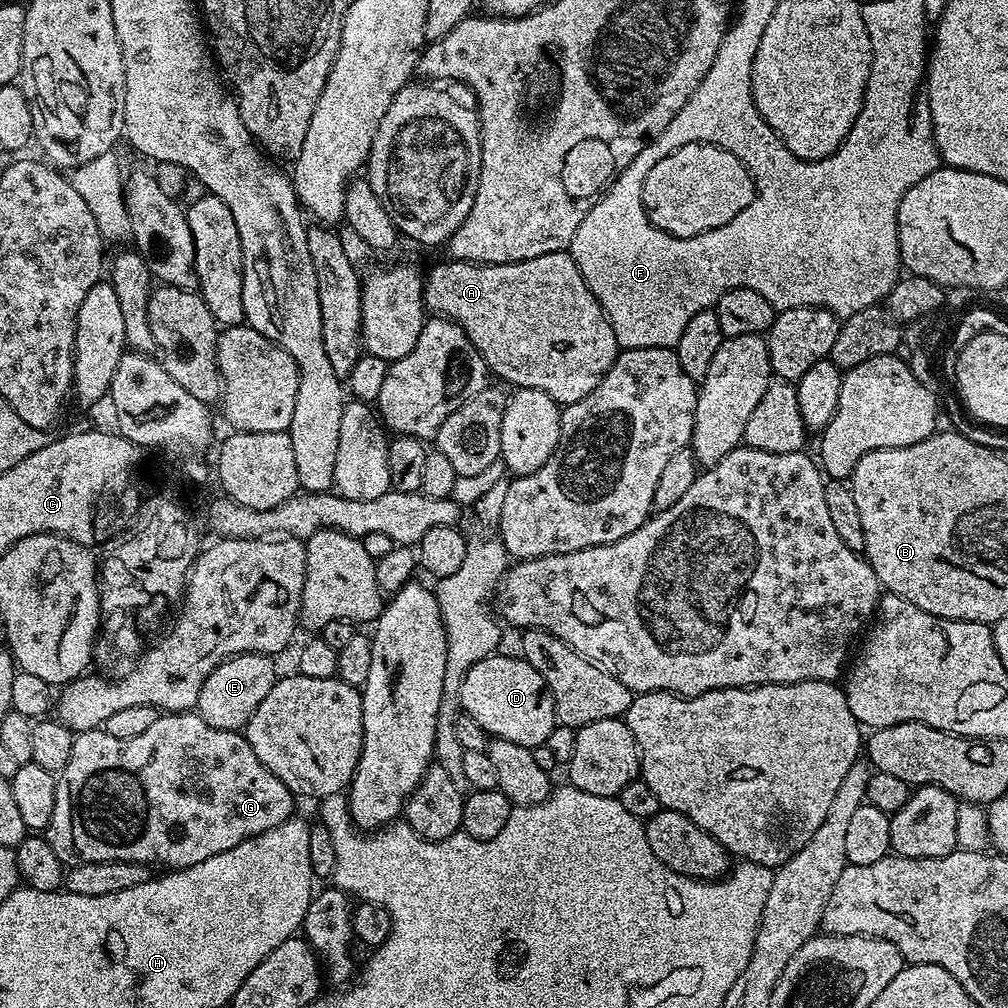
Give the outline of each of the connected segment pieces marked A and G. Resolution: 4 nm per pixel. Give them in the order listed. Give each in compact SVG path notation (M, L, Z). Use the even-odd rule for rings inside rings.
M567 251L551 252L542 254L538 258L530 258L513 264L470 264L467 260L454 259L449 259L447 263L436 264L429 273L427 272L424 282L424 307L429 313L439 314L462 326L462 330L470 338L470 342L482 354L488 371L493 377L501 376L505 380L505 382L503 381L505 385L512 384L511 386L516 388L542 390L542 394L550 394L550 398L554 398L561 406L567 406L586 398L586 394L590 394L590 390L594 390L594 386L598 386L598 382L602 382L602 378L610 370L612 363L616 361L618 345L614 338L614 330L610 326L598 298L594 298L594 294L586 286L571 254Z
M192 710L157 715L154 726L150 726L150 730L144 731L139 738L119 740L110 738L110 734L102 730L75 733L70 750L70 762L66 762L66 766L58 774L58 780L61 785L68 784L68 788L57 787L54 798L54 818L50 818L48 823L46 839L50 842L50 846L54 846L54 854L58 854L58 858L66 866L117 860L149 866L161 864L161 869L164 870L189 868L194 866L194 862L206 862L206 858L214 858L214 854L234 850L234 846L250 839L251 836L262 834L282 822L293 819L294 816L292 812L294 793L284 785L282 778L270 774L270 770L266 770L266 766L258 762L258 754L254 754L247 735L243 731L231 732L225 728L210 726Z

